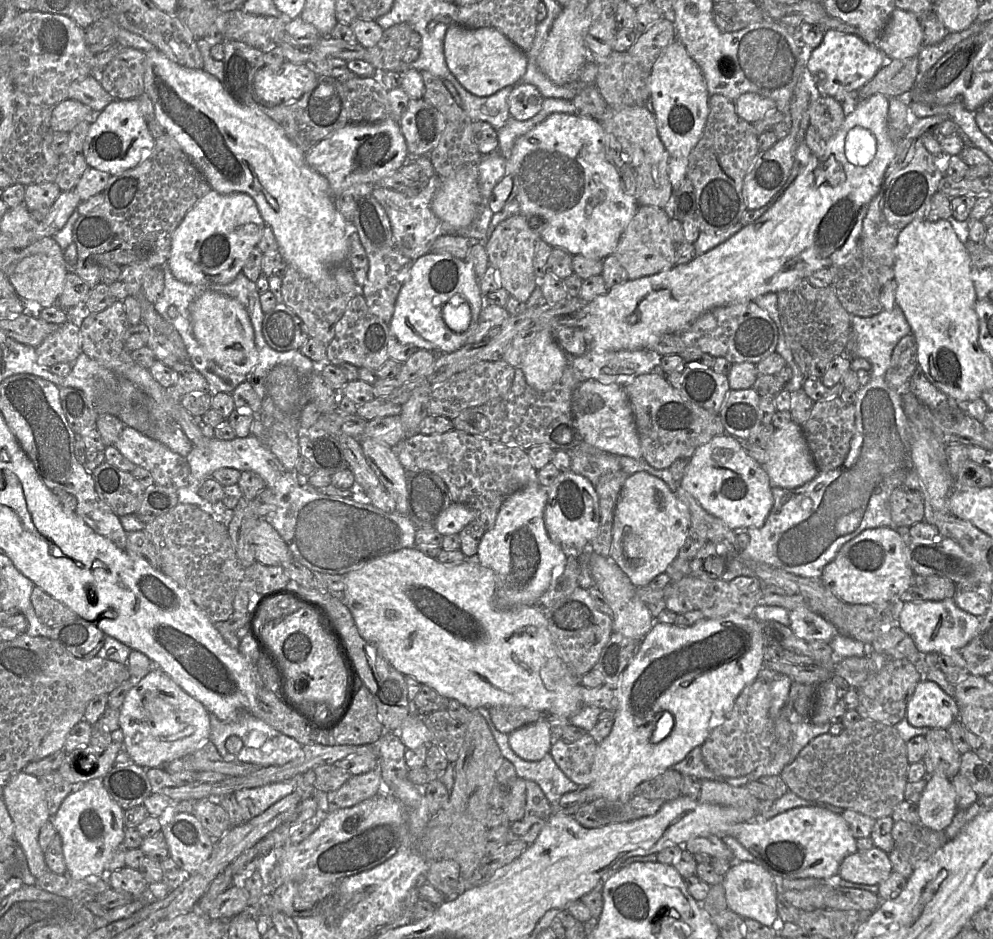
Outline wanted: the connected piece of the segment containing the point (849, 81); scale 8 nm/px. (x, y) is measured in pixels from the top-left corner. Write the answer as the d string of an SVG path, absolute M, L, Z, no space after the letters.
M828 29L820 45L812 49L807 68L813 75L819 94L832 96L842 102L848 92L858 91L871 80L886 60L887 57L876 44L868 44L857 34Z

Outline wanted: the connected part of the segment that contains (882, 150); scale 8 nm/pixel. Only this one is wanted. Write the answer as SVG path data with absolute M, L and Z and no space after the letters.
M878 93L866 98L865 100L860 100L854 111L851 114L846 115L840 129L830 139L825 141L823 154L819 156L812 154L809 163L796 177L794 182L785 191L782 197L757 220L751 224L743 226L741 230L739 230L725 242L719 244L702 255L695 256L694 259L687 264L676 264L673 268L652 276L646 276L635 280L629 279L626 282L609 289L606 294L595 298L591 302L588 302L578 313L579 328L581 328L585 334L586 341L588 343L588 350L590 349L596 352L652 350L658 343L661 336L680 332L681 330L688 328L702 314L716 307L754 301L757 297L770 292L778 293L781 290L791 287L796 282L806 279L814 271L825 267L831 267L845 261L845 259L847 259L859 248L859 238L862 231L863 219L867 213L871 201L880 191L885 177L885 172L896 154L897 143L890 138L888 133L887 118L889 99L890 98L886 95Z

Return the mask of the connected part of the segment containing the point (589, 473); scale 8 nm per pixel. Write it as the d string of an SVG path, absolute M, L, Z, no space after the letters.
M586 442L566 452L571 456L571 471L586 477L594 486L603 475L621 470L619 456L622 455L606 452Z

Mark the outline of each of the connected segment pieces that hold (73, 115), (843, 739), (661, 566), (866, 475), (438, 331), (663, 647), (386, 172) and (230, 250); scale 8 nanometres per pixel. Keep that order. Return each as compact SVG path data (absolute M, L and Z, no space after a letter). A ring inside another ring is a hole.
M69 99L55 105L51 115L51 129L54 132L71 132L82 121L93 122L96 113L83 103Z
M860 719L837 736L828 732L811 740L798 756L783 769L780 777L788 791L800 798L826 802L877 820L891 816L894 808L904 800L909 765L906 742L901 738L896 727Z
M647 472L634 473L626 479L615 507L610 558L635 587L648 586L654 577L666 572L667 567L678 557L689 528L689 514L668 485Z
M899 306L883 310L871 317L850 314L851 339L845 349L850 359L865 358L870 362L870 381L855 393L855 432L850 451L844 463L830 471L819 471L808 483L793 489L772 487L773 506L760 528L748 527L749 544L742 554L732 561L722 576L731 582L738 576L755 576L753 566L766 563L784 571L811 578L821 578L824 567L836 556L840 548L862 531L877 527L891 527L889 499L892 491L901 487L907 474L914 469L910 445L910 423L902 407L902 395L891 388L885 379L891 355L899 340L911 334L911 327Z
M429 252L415 261L409 279L401 287L396 299L389 329L393 337L402 344L414 345L434 353L449 353L461 349L468 343L478 326L478 318L485 305L485 295L479 287L472 264L450 254Z
M730 614L730 615L721 617L721 618L703 618L702 620L698 621L697 623L695 623L692 626L677 626L675 624L664 624L664 623L655 622L653 627L652 627L652 629L641 640L641 646L640 646L638 652L636 653L636 655L634 656L632 661L629 663L629 665L622 672L622 675L620 677L619 683L618 683L617 687L614 689L614 695L616 697L616 709L615 709L615 716L614 716L613 727L612 727L611 732L609 733L609 735L606 736L604 739L598 739L596 737L598 746L597 746L597 750L596 750L596 753L595 753L595 757L594 757L594 763L593 763L593 781L588 786L581 786L581 787L586 787L587 802L589 802L591 800L599 799L599 798L604 798L604 799L611 800L611 801L615 801L615 800L628 801L628 799L631 796L633 796L635 788L640 783L642 783L643 781L652 779L652 778L658 776L659 774L662 774L667 769L670 769L674 764L682 761L693 748L695 748L697 746L701 746L706 741L706 739L708 738L710 733L717 726L722 724L722 722L724 721L724 719L727 716L727 714L733 708L736 699L738 698L740 693L743 691L743 689L745 687L747 687L748 685L750 685L751 683L753 683L758 678L759 672L762 669L762 667L764 666L764 653L763 652L764 652L764 639L763 639L763 634L762 634L760 621L758 621L753 616L744 617L744 616L741 616L739 614ZM666 711L671 713L673 715L673 717L674 717L673 729L671 730L671 732L669 733L669 735L665 739L663 739L662 741L660 741L658 743L653 743L651 741L651 736L652 736L653 730L655 728L655 725L656 725L657 721L660 719L660 717L662 716L662 713L664 713Z
M388 119L377 124L348 124L318 142L305 153L307 164L324 176L334 196L356 186L368 186L392 175L408 158L405 138L399 120Z
M210 189L174 231L166 266L177 280L184 283L231 283L260 241L265 226L266 222L250 195L220 194Z

